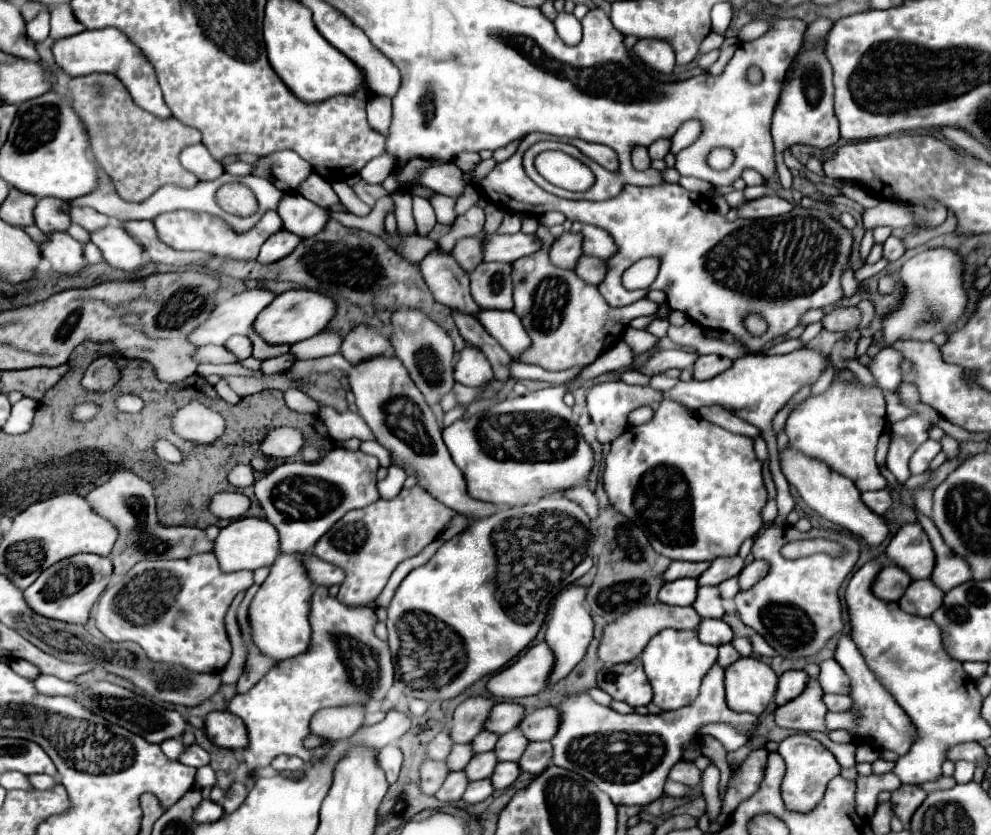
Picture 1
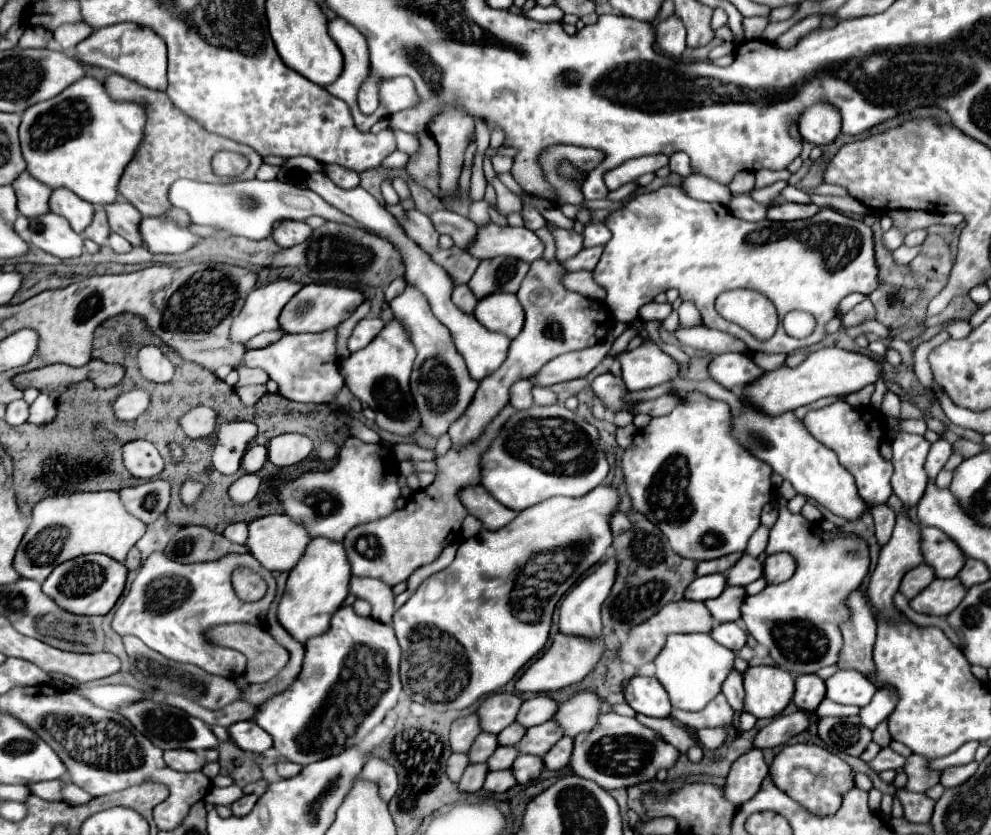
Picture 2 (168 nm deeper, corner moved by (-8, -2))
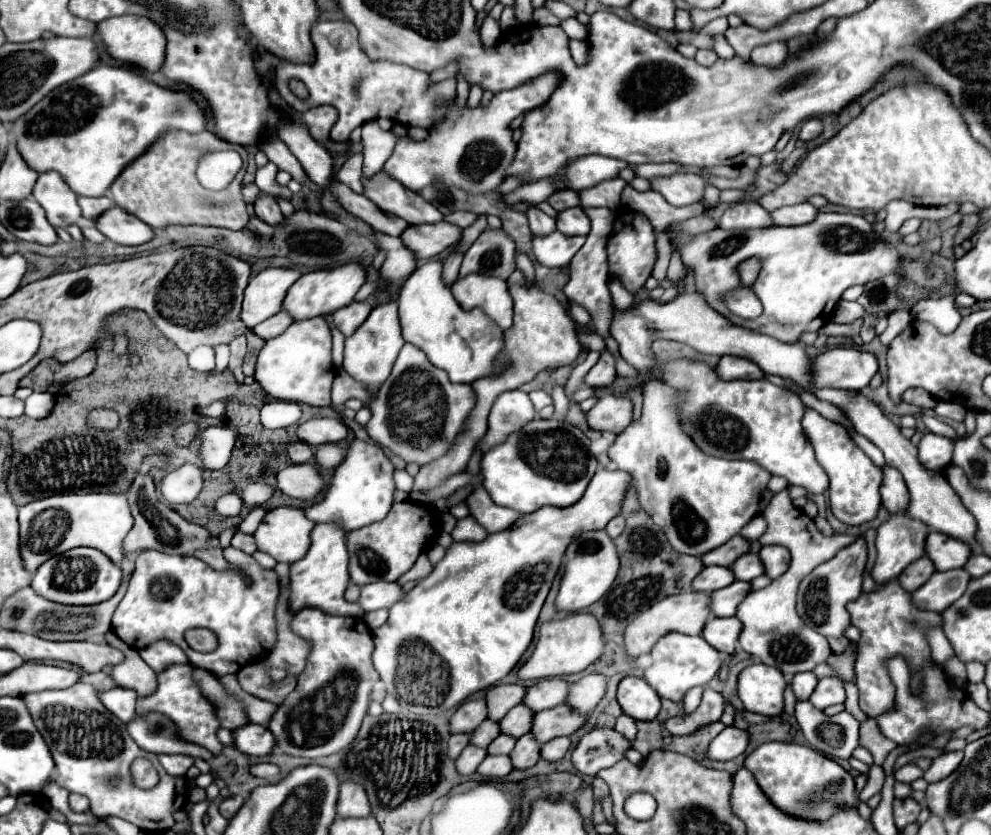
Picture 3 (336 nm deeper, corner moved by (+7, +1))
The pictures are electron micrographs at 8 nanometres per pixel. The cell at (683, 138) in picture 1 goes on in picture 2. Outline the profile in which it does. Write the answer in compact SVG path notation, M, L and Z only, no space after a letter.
M684 152L672 154L672 156L670 156L670 162L668 162L668 168L670 168L670 172L680 174L680 176L690 176L690 174L694 172L694 168L690 166L688 154L684 154Z

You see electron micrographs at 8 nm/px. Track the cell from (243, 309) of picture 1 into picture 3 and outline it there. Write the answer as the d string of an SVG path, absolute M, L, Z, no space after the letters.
M269 267L257 273L245 289L241 321L253 329L261 321L279 313L287 289L299 277L301 273L297 269L277 269L277 267Z

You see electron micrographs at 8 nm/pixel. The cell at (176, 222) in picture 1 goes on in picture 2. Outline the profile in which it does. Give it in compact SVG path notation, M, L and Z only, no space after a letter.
M172 208L172 214L164 214L164 218L142 218L140 236L150 252L180 254L198 242L198 236L194 236L188 226L188 214Z

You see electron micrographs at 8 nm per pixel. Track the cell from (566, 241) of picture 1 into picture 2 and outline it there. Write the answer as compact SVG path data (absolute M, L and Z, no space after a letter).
M556 228L552 230L552 236L556 240L556 258L564 260L576 254L576 250L582 250L582 236L576 234L574 230L564 230Z

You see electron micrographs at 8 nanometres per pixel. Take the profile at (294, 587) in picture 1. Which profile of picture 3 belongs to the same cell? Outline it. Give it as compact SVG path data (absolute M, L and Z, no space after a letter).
M315 525L311 531L311 547L307 555L295 561L289 569L289 611L297 613L305 607L319 609L323 613L337 613L337 609L345 603L343 593L349 585L349 571L347 571L347 547L345 547L345 531L337 525Z

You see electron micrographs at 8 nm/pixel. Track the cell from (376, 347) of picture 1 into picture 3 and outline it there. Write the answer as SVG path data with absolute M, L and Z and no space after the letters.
M353 301L353 303L349 303L347 307L343 307L343 309L339 309L339 311L333 313L335 327L337 327L345 337L349 337L349 335L353 335L353 333L357 331L357 327L369 317L371 309L373 309L373 307L371 307L367 301L361 301L361 303Z

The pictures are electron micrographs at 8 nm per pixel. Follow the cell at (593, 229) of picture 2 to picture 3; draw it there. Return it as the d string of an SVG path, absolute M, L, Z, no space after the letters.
M573 207L559 213L557 231L561 231L563 235L589 235L591 223L589 217L581 211L581 207Z

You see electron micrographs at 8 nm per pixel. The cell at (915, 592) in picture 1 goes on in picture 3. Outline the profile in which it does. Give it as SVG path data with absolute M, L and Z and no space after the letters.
M963 569L943 573L935 571L925 585L921 585L917 591L911 593L911 601L917 609L941 613L945 611L945 607L949 607L965 593L969 579L971 579L969 573L965 573Z

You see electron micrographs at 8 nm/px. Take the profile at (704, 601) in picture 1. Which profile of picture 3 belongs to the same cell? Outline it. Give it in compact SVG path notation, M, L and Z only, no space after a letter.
M733 581L729 587L713 591L711 597L711 615L713 617L733 617L741 599L749 593L749 583Z

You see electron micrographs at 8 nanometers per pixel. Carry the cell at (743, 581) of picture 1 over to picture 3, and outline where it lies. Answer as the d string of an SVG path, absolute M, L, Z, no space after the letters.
M781 545L761 547L759 559L761 559L763 567L765 567L765 575L771 577L771 579L777 579L789 567L789 551L785 547L781 547Z

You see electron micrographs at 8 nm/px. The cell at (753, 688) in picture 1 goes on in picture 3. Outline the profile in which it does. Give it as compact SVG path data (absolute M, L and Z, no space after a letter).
M753 663L739 673L737 693L743 707L767 717L783 713L783 691L787 681L781 671L769 665Z

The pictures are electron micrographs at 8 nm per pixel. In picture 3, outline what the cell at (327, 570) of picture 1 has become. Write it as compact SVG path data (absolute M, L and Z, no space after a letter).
M377 581L377 583L367 583L361 585L361 595L359 595L359 607L363 611L375 611L375 609L389 609L399 597L403 595L401 587L397 583L387 583L387 581Z

